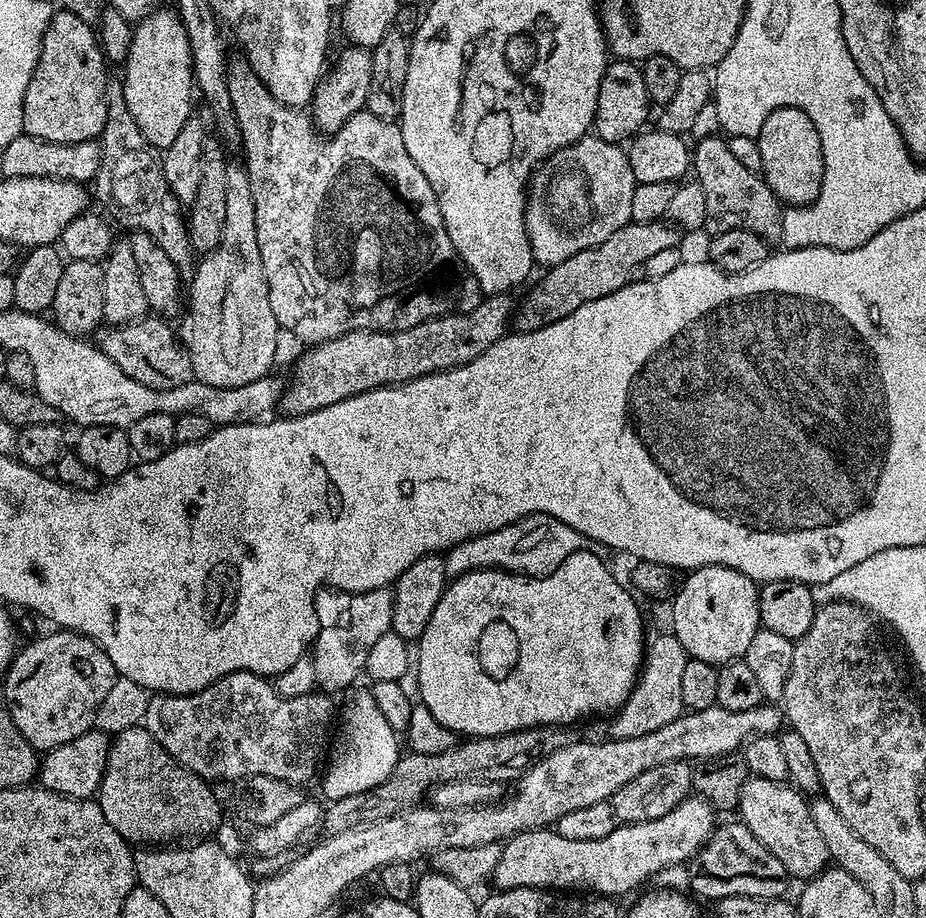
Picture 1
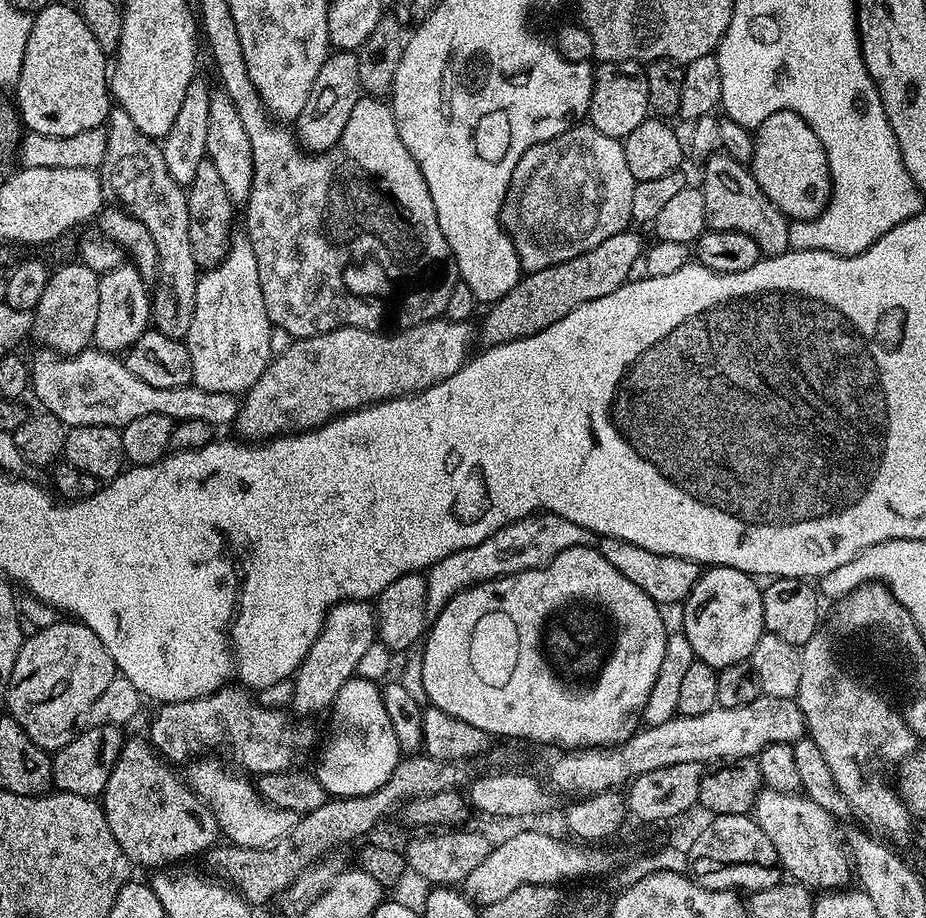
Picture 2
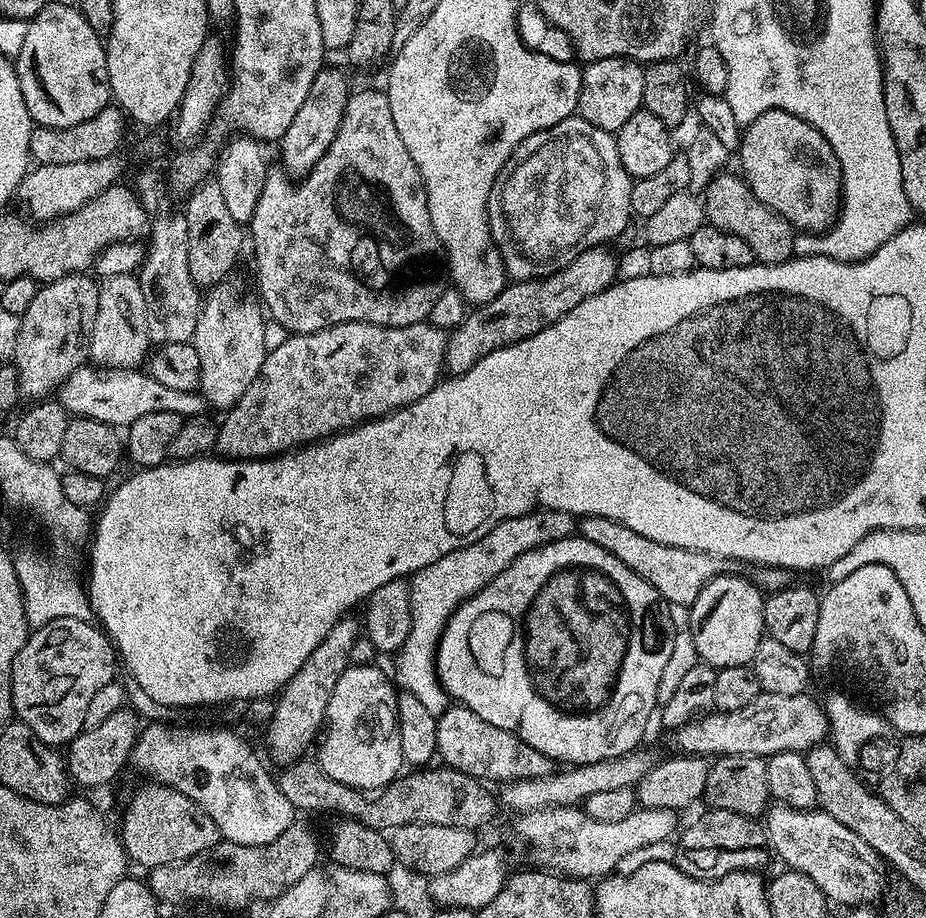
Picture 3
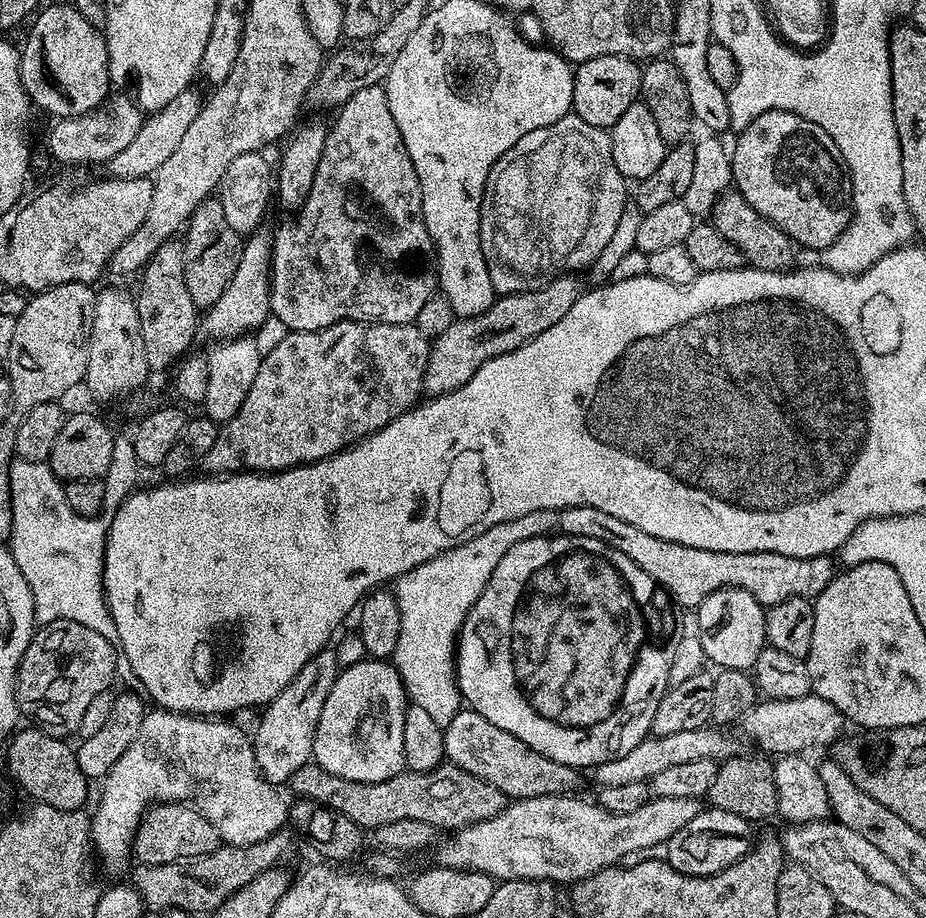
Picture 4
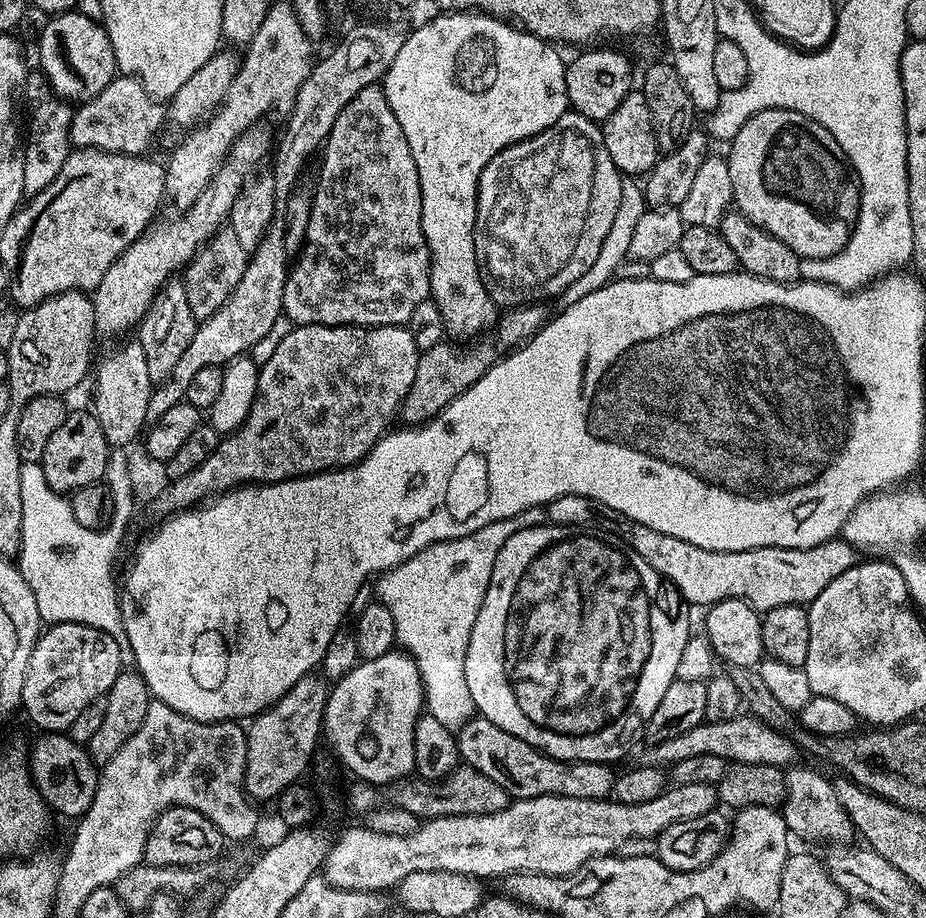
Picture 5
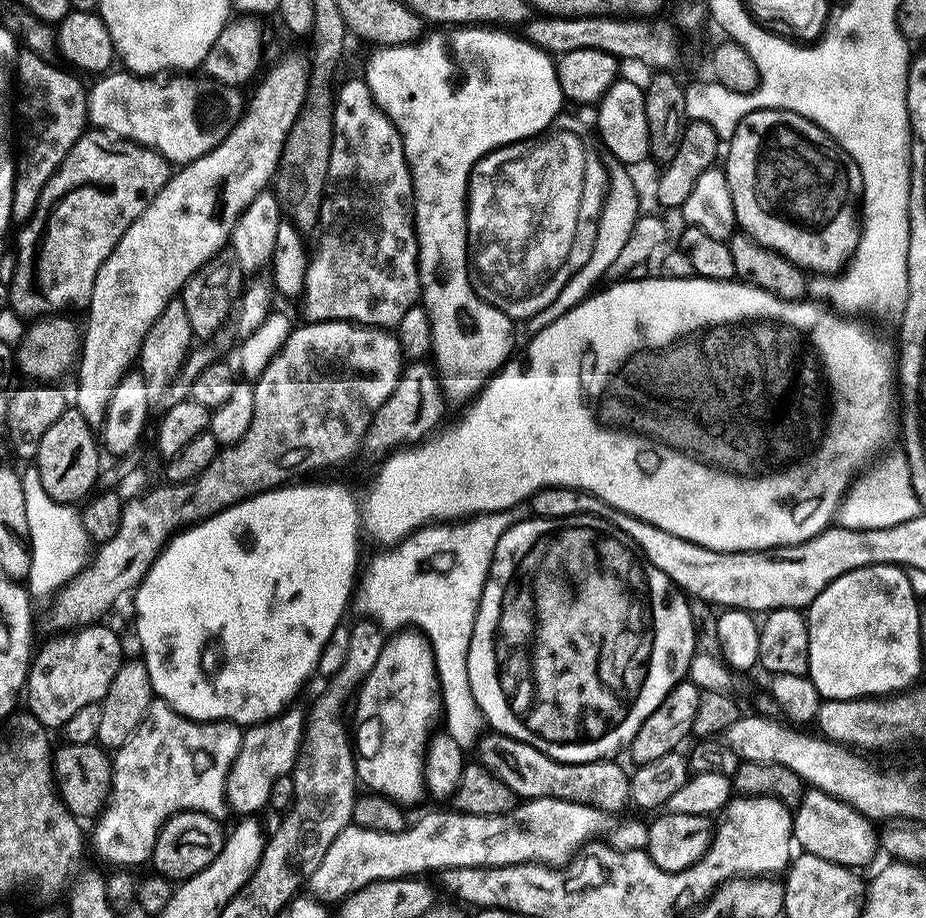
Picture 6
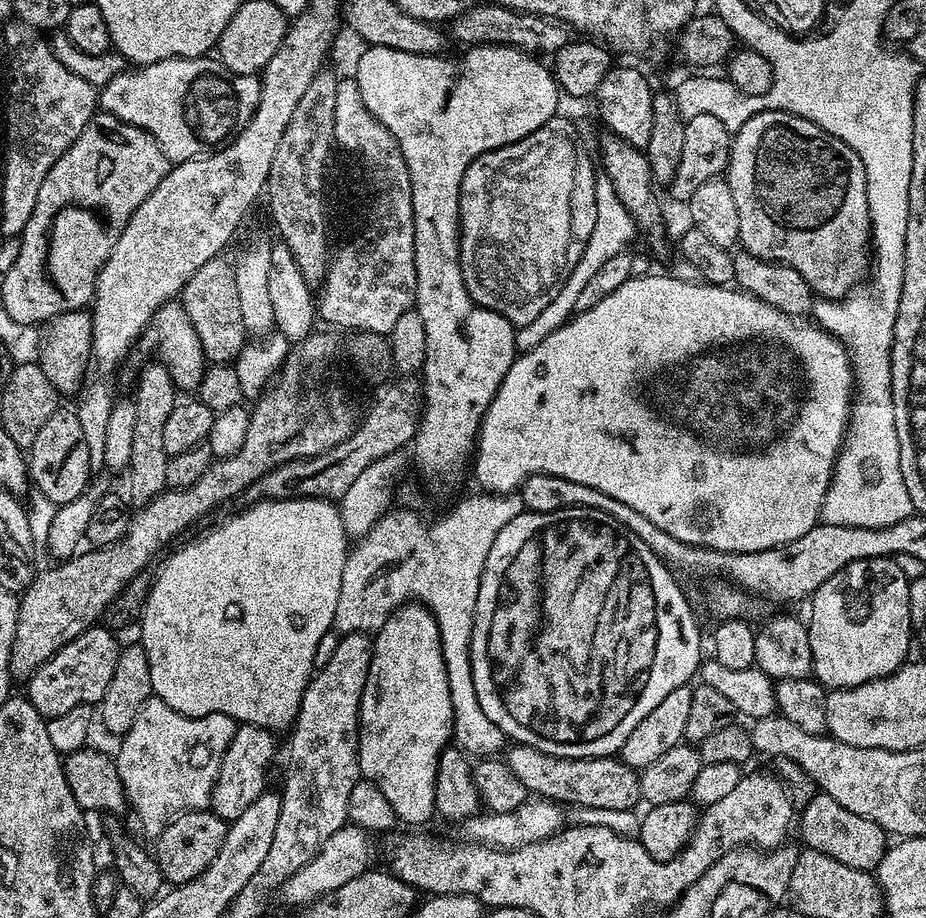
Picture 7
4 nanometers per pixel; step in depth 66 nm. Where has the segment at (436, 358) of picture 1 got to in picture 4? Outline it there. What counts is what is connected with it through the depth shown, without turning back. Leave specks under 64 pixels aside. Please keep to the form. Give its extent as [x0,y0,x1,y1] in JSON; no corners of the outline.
[202,320,430,474]

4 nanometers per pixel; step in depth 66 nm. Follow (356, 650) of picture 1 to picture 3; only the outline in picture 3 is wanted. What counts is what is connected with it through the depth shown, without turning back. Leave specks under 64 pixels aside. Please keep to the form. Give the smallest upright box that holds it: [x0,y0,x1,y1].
[266,618,362,766]

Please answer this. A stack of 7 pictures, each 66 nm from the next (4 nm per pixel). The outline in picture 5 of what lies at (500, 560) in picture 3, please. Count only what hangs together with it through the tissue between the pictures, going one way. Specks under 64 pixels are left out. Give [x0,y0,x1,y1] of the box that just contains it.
[375,507,546,734]

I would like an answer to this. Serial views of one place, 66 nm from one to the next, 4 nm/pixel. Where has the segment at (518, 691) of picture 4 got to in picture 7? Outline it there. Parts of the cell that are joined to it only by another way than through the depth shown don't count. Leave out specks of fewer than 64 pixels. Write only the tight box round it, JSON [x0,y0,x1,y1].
[472,508,702,760]

